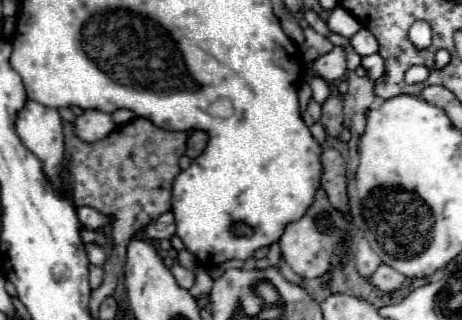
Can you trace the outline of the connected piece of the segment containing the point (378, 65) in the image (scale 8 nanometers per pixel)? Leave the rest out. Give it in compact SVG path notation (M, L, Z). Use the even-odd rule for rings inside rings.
M370 54L370 56L364 56L362 58L362 66L366 70L366 76L370 80L376 80L384 74L384 60L380 54Z

